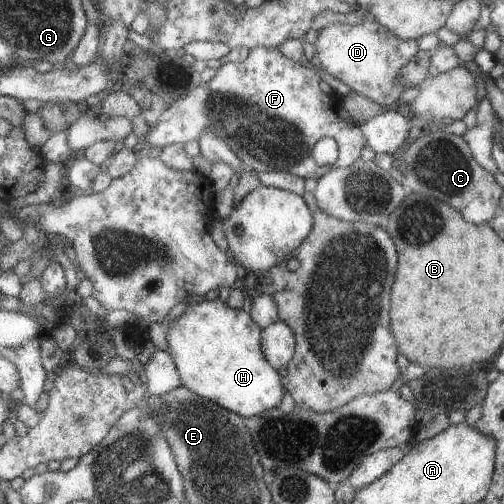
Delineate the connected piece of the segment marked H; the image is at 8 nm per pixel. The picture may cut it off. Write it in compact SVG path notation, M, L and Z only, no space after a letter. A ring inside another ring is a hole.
M218 298L210 302L199 299L189 303L187 310L173 321L167 335L167 351L175 360L182 386L245 418L260 416L279 407L283 396L287 394L284 378L279 376L277 368L265 357L262 342L264 329L251 316L250 312L233 309Z

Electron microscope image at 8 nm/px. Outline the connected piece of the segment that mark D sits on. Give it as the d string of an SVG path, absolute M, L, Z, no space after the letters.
M366 19L358 26L328 24L319 30L314 46L322 69L385 109L394 108L407 90L399 80L399 70L420 52L417 40L400 40L372 19Z

